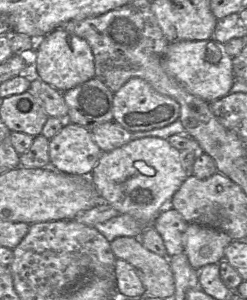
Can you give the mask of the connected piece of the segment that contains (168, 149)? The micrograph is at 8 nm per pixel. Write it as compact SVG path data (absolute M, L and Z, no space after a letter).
M145 137L103 152L90 174L90 180L101 202L111 205L119 214L129 214L142 226L153 226L159 214L166 207L171 207L173 195L188 176L181 163L180 151L167 139Z

